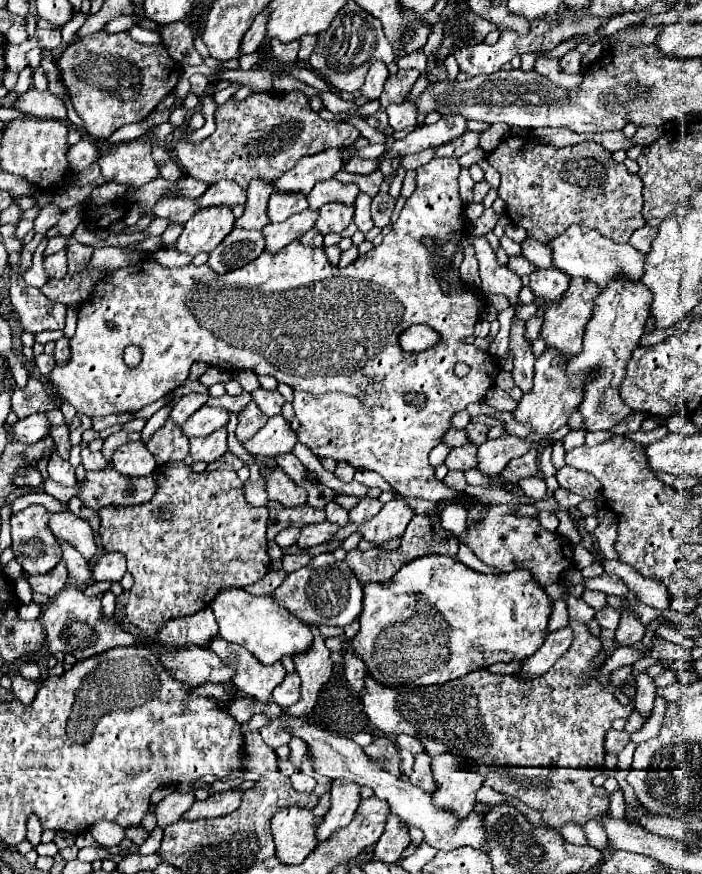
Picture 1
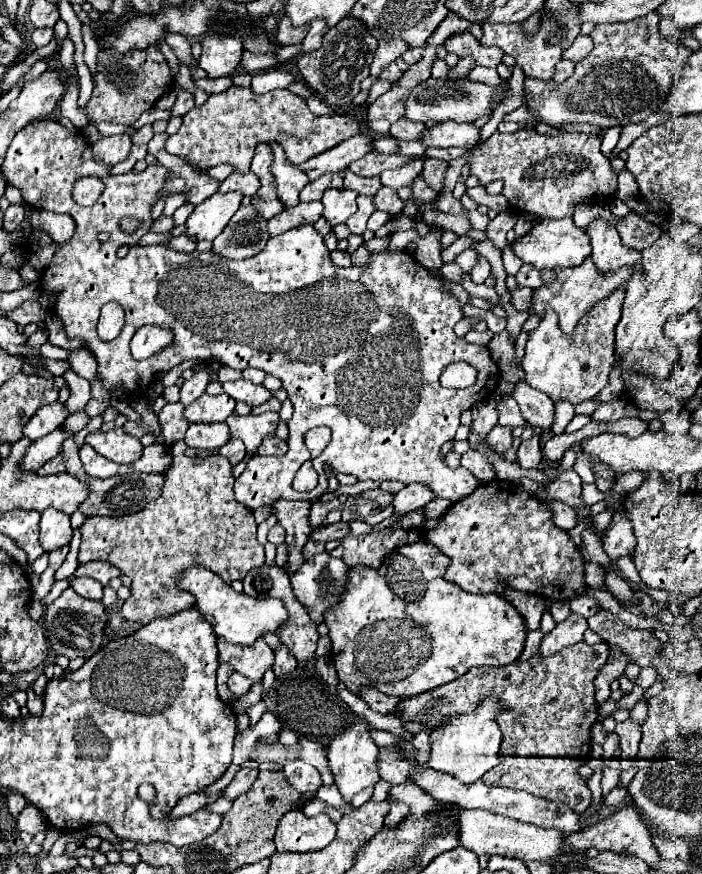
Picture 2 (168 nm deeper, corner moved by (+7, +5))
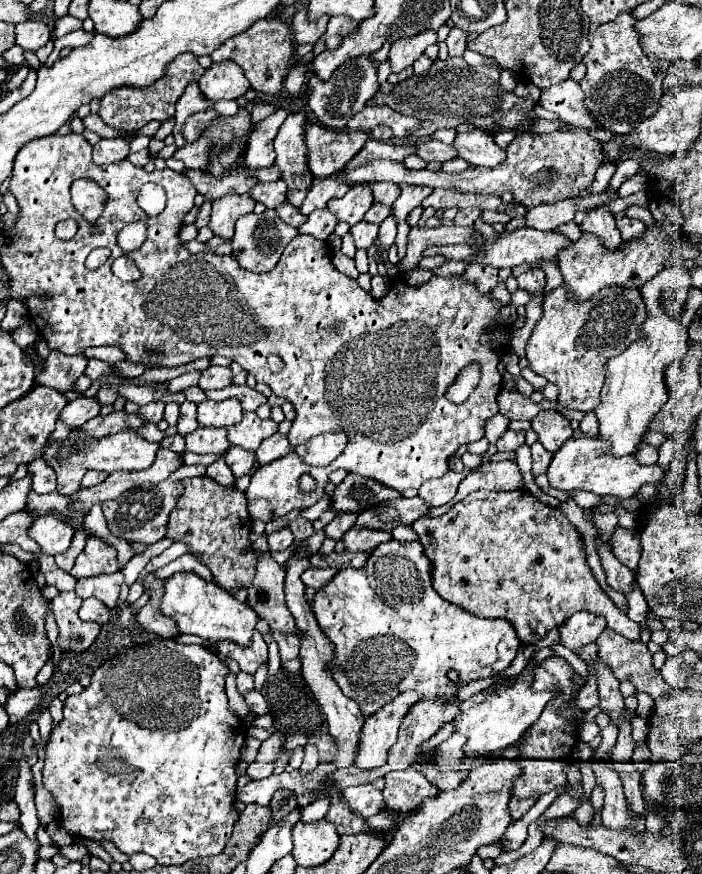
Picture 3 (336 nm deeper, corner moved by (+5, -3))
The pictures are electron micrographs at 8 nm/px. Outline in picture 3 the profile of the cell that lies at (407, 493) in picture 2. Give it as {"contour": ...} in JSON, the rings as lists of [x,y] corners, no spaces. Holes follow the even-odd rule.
{"contour":[[[463,470],[463,472],[447,472],[447,476],[441,476],[441,478],[433,478],[433,480],[427,480],[421,484],[419,488],[419,498],[429,506],[443,506],[447,504],[449,500],[453,500],[455,492],[457,492],[457,486],[459,486],[459,480],[463,480],[463,476],[467,476],[469,470]]]}

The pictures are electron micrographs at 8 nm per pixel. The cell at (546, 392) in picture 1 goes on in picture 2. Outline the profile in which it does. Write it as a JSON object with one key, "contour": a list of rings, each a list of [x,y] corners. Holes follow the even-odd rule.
{"contour":[[[623,288],[613,290],[611,296],[601,300],[601,304],[595,304],[589,312],[585,312],[573,334],[561,332],[555,312],[545,312],[539,326],[529,332],[525,356],[521,360],[525,382],[545,392],[549,398],[561,398],[571,404],[591,400],[595,394],[599,394],[609,384],[609,374],[615,364],[613,328],[621,318],[623,298]]]}

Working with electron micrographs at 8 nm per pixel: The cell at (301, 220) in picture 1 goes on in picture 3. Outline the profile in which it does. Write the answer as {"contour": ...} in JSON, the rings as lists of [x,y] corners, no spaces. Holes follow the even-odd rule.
{"contour":[[[323,208],[323,210],[313,210],[307,216],[307,220],[299,226],[299,232],[301,234],[311,234],[311,236],[315,236],[319,240],[327,240],[335,226],[337,226],[335,216],[327,208]]]}

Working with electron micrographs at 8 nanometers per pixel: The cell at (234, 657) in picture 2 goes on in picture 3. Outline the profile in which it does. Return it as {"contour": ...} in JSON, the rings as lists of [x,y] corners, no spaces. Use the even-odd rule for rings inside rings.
{"contour":[[[255,630],[255,638],[253,644],[243,648],[239,644],[231,644],[231,642],[219,642],[217,644],[217,652],[225,658],[235,660],[243,672],[247,674],[255,674],[257,668],[261,668],[263,664],[267,664],[267,644],[263,640],[263,636]]]}

